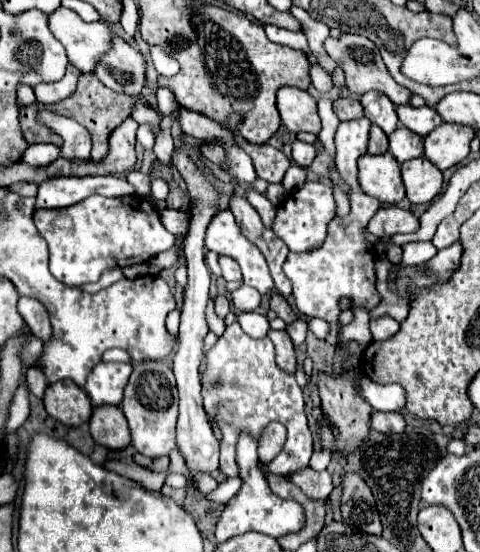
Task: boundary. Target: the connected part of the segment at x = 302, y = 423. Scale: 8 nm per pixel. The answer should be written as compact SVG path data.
M237 322L227 326L215 346L207 350L201 392L207 418L221 430L223 436L219 442L219 470L225 476L231 478L239 474L239 466L235 464L235 444L239 440L239 432L259 438L269 422L281 422L287 428L287 442L275 460L267 464L259 462L259 470L263 474L287 474L309 466L309 458L313 454L313 436L303 410L303 388L297 384L293 374L283 372L275 364L275 348L269 338L255 340L247 336Z

